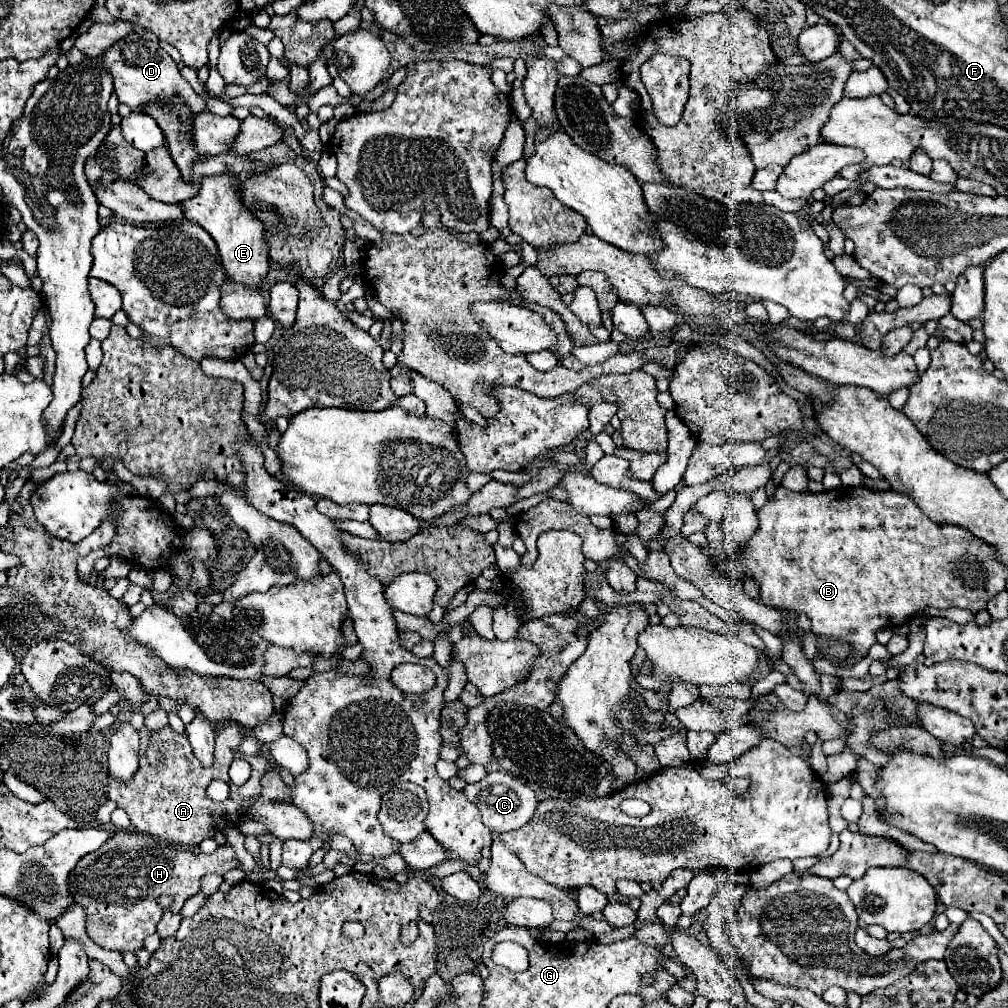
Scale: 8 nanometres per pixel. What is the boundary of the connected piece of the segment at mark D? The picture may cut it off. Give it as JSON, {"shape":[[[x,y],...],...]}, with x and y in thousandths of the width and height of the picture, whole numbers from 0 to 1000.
{"shape":[[[130,33],[128,37],[116,41],[108,51],[102,53],[102,61],[106,64],[106,70],[112,74],[116,98],[120,102],[128,104],[130,108],[142,106],[150,100],[162,102],[170,96],[182,96],[182,100],[186,100],[186,106],[189,108],[189,112],[197,114],[199,110],[203,110],[203,98],[213,96],[213,92],[209,92],[209,90],[205,90],[203,96],[195,94],[191,90],[191,86],[180,76],[176,63],[170,59],[170,55],[156,41],[146,41],[136,33]]]}

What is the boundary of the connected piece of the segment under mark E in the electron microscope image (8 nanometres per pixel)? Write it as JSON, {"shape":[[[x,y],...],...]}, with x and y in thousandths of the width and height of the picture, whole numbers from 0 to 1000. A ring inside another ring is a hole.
{"shape":[[[229,172],[201,176],[195,195],[182,201],[184,215],[199,223],[215,241],[219,261],[223,263],[223,273],[229,281],[239,281],[249,287],[257,287],[267,271],[267,247],[263,239],[263,227],[239,201],[237,195],[237,176]]]}

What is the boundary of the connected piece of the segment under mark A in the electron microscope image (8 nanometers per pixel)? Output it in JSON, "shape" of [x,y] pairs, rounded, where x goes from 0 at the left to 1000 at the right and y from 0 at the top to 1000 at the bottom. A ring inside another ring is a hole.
{"shape":[[[235,717],[231,719],[219,719],[215,723],[215,737],[213,737],[213,759],[209,763],[203,763],[191,749],[191,743],[186,735],[184,729],[174,727],[170,721],[164,721],[160,725],[151,726],[145,721],[137,724],[139,732],[138,744],[138,765],[136,769],[130,773],[130,777],[120,779],[112,773],[108,773],[108,791],[126,805],[128,813],[130,813],[130,820],[134,824],[140,826],[148,826],[152,830],[164,832],[166,836],[174,836],[174,838],[197,838],[203,830],[211,830],[213,826],[221,826],[223,820],[233,820],[239,813],[239,803],[241,803],[241,795],[249,793],[253,789],[259,787],[259,769],[263,765],[269,763],[267,755],[259,749],[255,751],[245,751],[243,755],[249,759],[249,771],[241,781],[235,781],[227,775],[225,765],[231,753],[241,751],[233,745],[233,741],[237,741],[239,737],[239,721]],[[149,732],[156,735],[158,745],[162,747],[162,755],[158,759],[148,759],[148,755],[144,750],[145,742]],[[209,773],[219,773],[223,777],[227,777],[229,785],[227,791],[221,797],[213,797],[205,791],[205,779]]]}

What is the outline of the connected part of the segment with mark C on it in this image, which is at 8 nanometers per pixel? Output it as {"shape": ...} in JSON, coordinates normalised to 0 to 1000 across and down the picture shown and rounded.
{"shape":[[[501,765],[483,767],[483,771],[477,773],[475,777],[463,779],[459,787],[467,797],[471,797],[475,801],[479,816],[489,826],[501,826],[501,824],[511,824],[511,822],[519,820],[529,811],[529,805],[533,801],[533,791],[531,791],[529,783],[515,777],[509,769],[505,769]]]}

